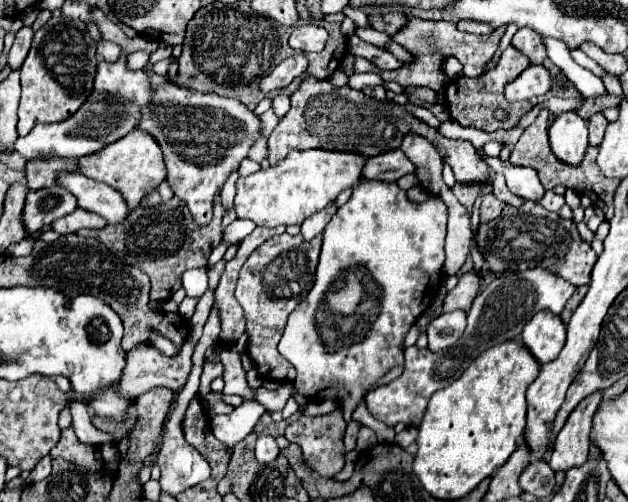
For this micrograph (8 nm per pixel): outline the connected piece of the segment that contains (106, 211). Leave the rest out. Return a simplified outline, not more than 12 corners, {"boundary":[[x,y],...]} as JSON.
{"boundary":[[62,172],[58,186],[78,208],[110,224],[124,222],[126,202],[118,190],[80,172]]}

